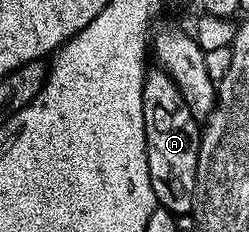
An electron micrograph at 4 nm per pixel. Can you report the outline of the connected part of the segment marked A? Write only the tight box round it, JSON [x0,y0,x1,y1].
[142,68,201,215]

